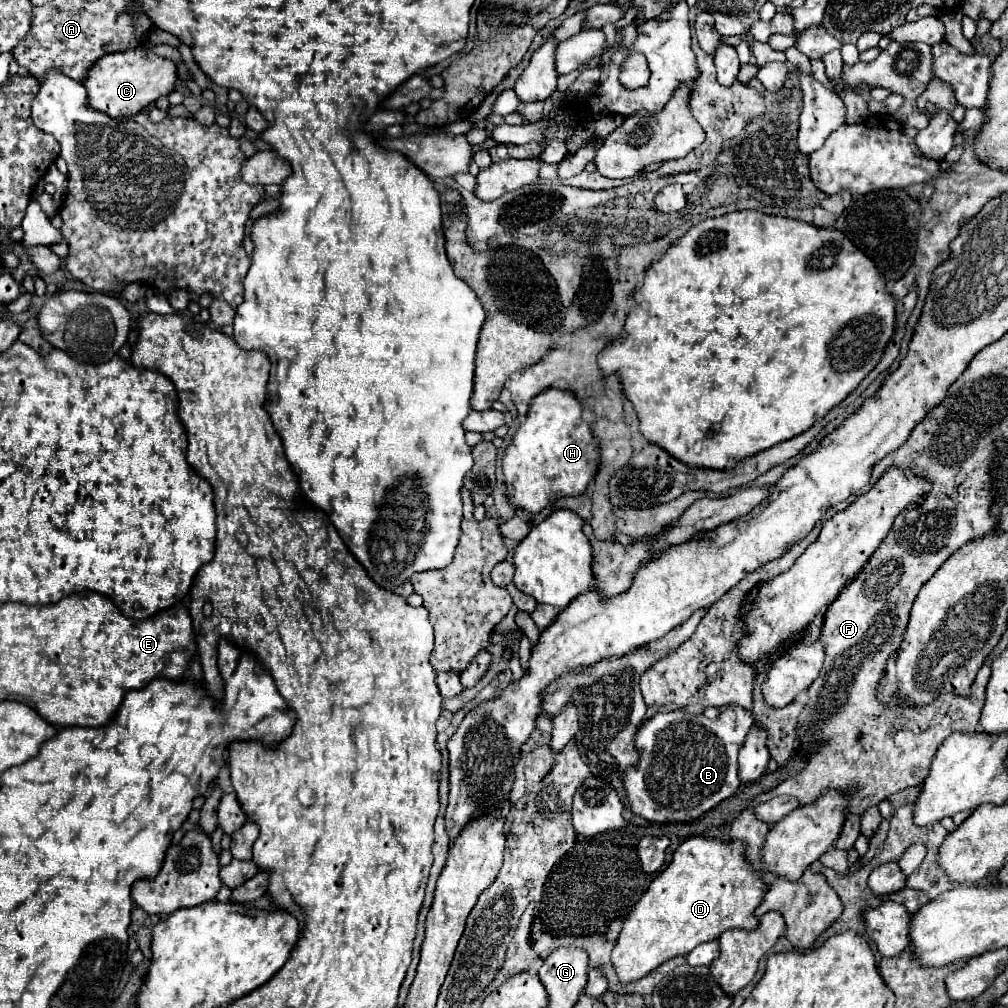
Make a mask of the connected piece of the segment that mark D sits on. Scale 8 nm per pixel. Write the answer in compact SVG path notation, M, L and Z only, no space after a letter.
M704 836L688 838L676 848L674 858L668 864L668 868L662 870L650 882L648 890L636 902L634 910L628 914L628 918L622 924L622 932L612 950L612 966L620 982L630 984L634 980L640 980L648 976L652 970L656 970L660 964L664 964L666 960L672 960L676 956L686 956L700 942L718 940L720 934L726 930L734 930L734 928L756 930L758 918L754 916L754 910L760 904L764 890L766 890L766 884L744 860L742 842L730 840L724 844L716 838L704 838Z

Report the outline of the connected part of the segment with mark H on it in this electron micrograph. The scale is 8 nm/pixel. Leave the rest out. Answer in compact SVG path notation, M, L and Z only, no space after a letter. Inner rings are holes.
M548 388L540 392L504 452L504 480L510 504L540 512L562 496L580 496L600 466L600 448L592 424L582 420L582 404L570 390Z

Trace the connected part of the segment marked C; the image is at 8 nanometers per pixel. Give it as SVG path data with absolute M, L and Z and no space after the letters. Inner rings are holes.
M116 52L100 58L96 66L92 66L92 74L84 80L84 88L88 90L90 106L106 112L112 118L134 116L144 110L148 104L156 102L160 96L168 96L178 80L178 68L172 60L148 60L144 52Z

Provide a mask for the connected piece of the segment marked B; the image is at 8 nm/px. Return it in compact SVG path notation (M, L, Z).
M724 706L718 720L684 710L656 712L636 736L640 766L624 774L628 808L652 822L692 822L736 794L740 786L738 750L752 724L752 712L742 706Z

